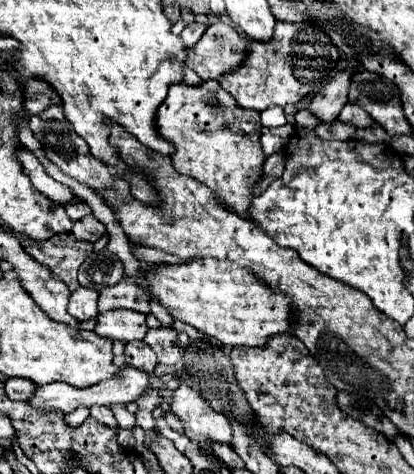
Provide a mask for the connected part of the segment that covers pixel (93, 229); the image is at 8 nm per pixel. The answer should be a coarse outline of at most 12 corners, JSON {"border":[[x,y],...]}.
{"border":[[92,214],[74,224],[72,234],[94,244],[106,234]]}

